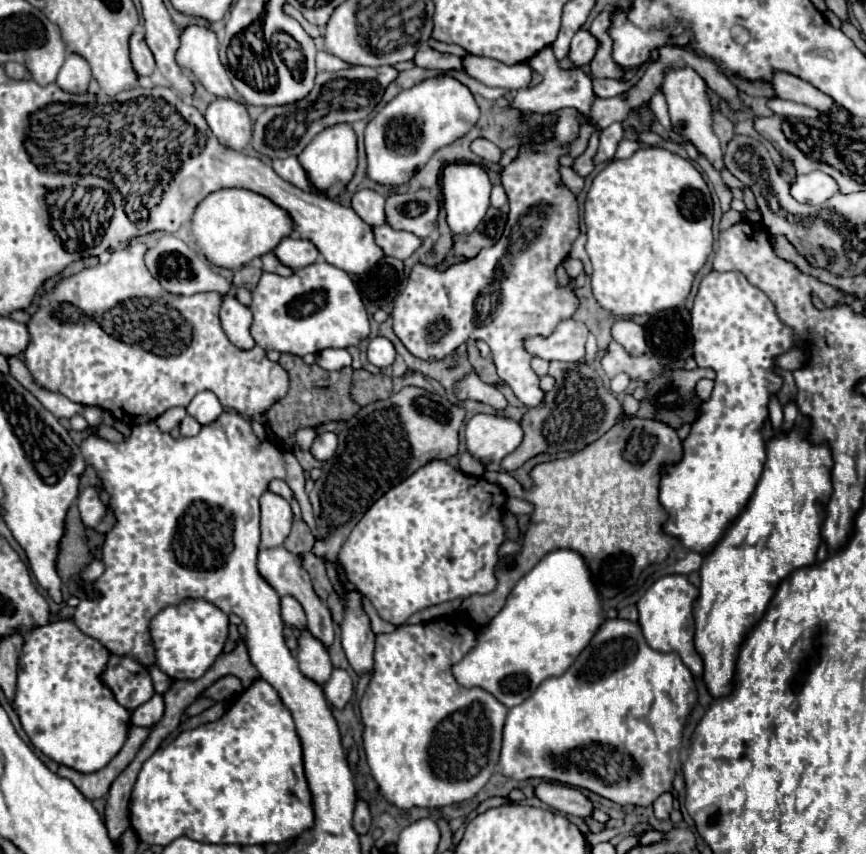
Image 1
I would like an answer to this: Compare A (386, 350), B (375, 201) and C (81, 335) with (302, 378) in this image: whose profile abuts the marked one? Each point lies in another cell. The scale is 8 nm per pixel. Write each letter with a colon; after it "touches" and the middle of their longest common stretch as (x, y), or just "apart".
A: apart
B: apart
C: touches (279, 399)

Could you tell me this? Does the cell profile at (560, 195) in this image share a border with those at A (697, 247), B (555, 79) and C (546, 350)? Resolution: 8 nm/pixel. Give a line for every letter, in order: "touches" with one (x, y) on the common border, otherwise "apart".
A: touches (581, 217)
B: touches (572, 107)
C: touches (542, 336)

